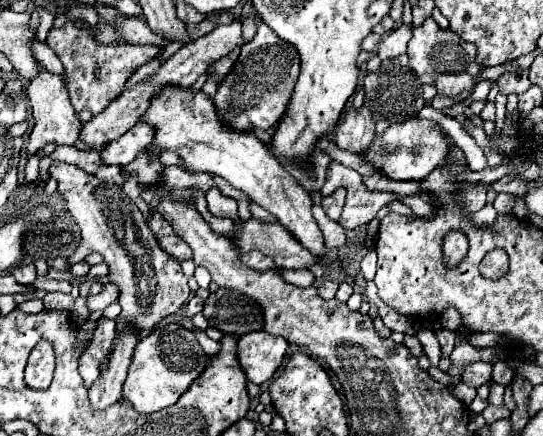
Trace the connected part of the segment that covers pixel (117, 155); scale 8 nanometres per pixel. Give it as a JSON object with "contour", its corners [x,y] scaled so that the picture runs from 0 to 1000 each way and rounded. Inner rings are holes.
{"contour":[[[254,280],[236,307],[217,317],[214,326],[199,326],[188,339],[188,367],[192,376],[214,376],[214,381],[232,381],[239,376],[258,344],[276,339],[284,317],[284,289],[273,280]]]}

